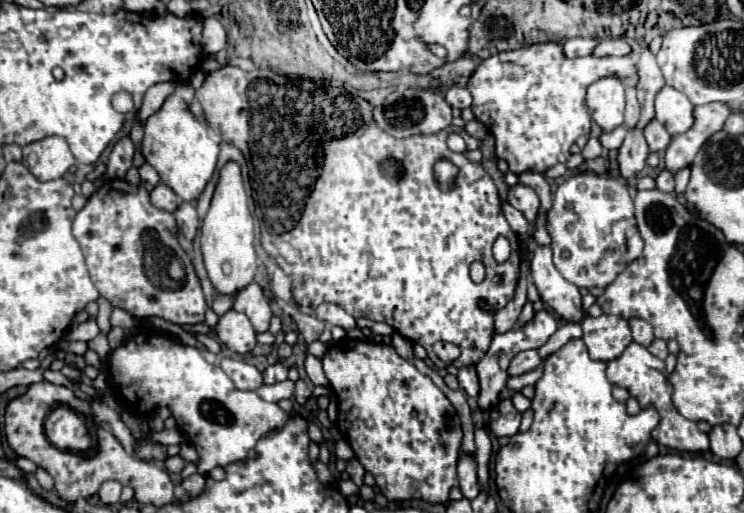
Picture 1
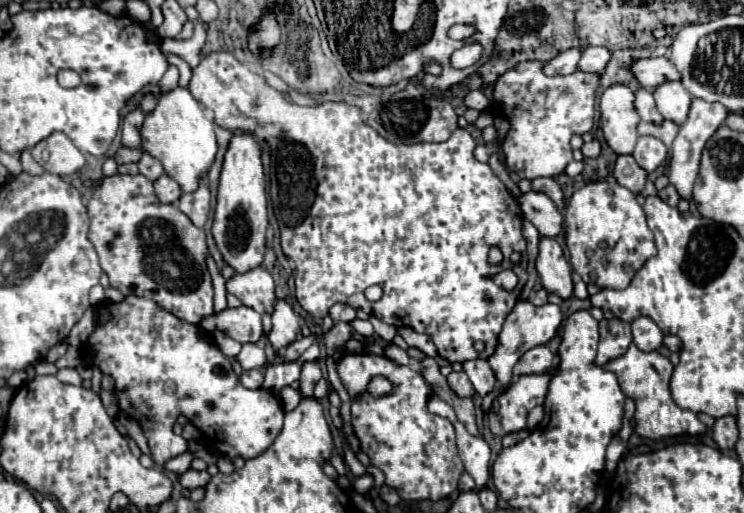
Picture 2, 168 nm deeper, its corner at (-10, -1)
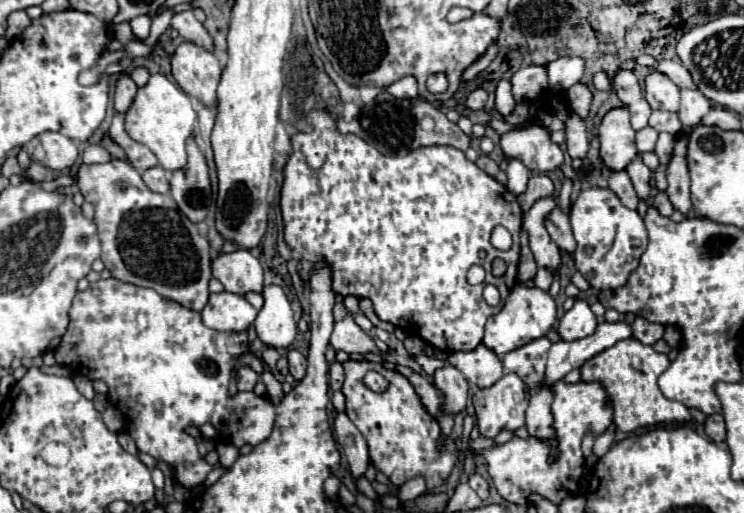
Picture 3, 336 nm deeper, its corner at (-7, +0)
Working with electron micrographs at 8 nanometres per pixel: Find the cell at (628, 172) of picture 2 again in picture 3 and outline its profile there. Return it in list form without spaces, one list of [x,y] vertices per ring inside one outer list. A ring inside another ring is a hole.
[[[622,170],[622,172],[612,172],[610,180],[608,180],[608,188],[620,198],[620,202],[630,208],[630,210],[636,210],[638,206],[638,196],[632,188],[632,182],[628,178],[628,174]]]

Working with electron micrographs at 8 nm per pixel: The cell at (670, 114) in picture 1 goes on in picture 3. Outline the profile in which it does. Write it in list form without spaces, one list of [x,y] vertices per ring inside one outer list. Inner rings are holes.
[[[652,70],[646,76],[646,102],[652,110],[678,112],[680,106],[680,88],[666,76]]]

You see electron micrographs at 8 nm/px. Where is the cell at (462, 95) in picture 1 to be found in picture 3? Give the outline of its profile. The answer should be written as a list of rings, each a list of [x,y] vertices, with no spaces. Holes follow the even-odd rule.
[[[478,88],[478,90],[470,92],[470,96],[466,100],[466,106],[470,110],[482,110],[486,106],[486,100],[488,100],[488,92],[484,88]]]

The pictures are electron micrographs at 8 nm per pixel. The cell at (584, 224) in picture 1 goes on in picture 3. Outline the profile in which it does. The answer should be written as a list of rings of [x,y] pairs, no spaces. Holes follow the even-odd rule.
[[[588,188],[580,192],[578,200],[572,204],[570,222],[574,238],[578,242],[578,250],[574,252],[576,270],[596,290],[624,286],[624,282],[628,280],[632,270],[636,270],[640,256],[648,246],[646,226],[638,212],[622,206],[616,194],[608,188]]]

